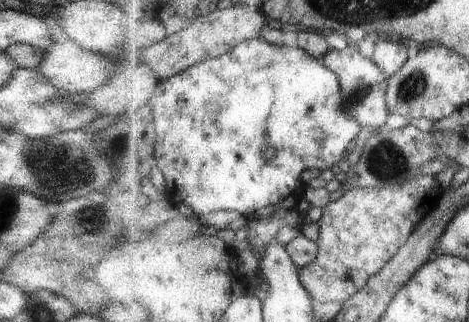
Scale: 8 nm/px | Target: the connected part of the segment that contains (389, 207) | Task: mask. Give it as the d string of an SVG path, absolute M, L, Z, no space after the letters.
M424 174L408 186L356 188L326 207L320 223L318 257L301 270L301 280L314 301L347 302L361 292L409 243L417 227L437 207L444 189L438 176Z

